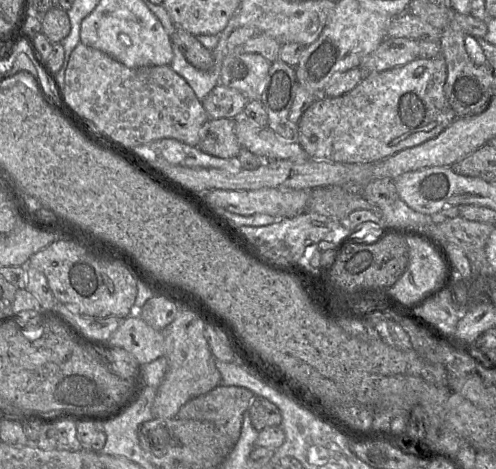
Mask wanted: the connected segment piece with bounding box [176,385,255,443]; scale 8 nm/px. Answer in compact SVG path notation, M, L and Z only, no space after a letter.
M219 385L185 403L176 418L211 422L227 434L232 443L236 443L240 437L243 413L254 396L243 387Z

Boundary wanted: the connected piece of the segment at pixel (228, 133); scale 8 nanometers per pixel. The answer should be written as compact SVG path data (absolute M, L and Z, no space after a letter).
M209 119L200 129L197 147L215 157L224 159L237 157L242 147L235 134L235 119Z

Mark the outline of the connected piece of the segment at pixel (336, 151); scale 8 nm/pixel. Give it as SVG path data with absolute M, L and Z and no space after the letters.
M442 55L431 59L418 57L402 66L390 70L386 70L379 73L366 73L365 77L360 81L360 83L348 93L334 98L325 97L321 95L321 97L304 112L300 121L297 124L298 143L306 151L310 159L351 164L378 162L402 150L418 146L438 136L456 118L455 113L450 107L444 94L444 84L446 81L446 77L446 62Z

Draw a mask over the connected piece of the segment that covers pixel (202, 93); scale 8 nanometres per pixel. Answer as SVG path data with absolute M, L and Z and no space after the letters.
M236 12L219 35L218 44L212 50L214 65L208 71L203 71L194 67L191 63L188 62L183 53L177 48L177 46L173 45L172 43L174 57L170 66L177 74L186 80L186 82L190 85L195 95L201 102L208 95L208 93L217 84L219 84L221 63L223 58L228 53L228 38L230 34L238 27L239 22Z

